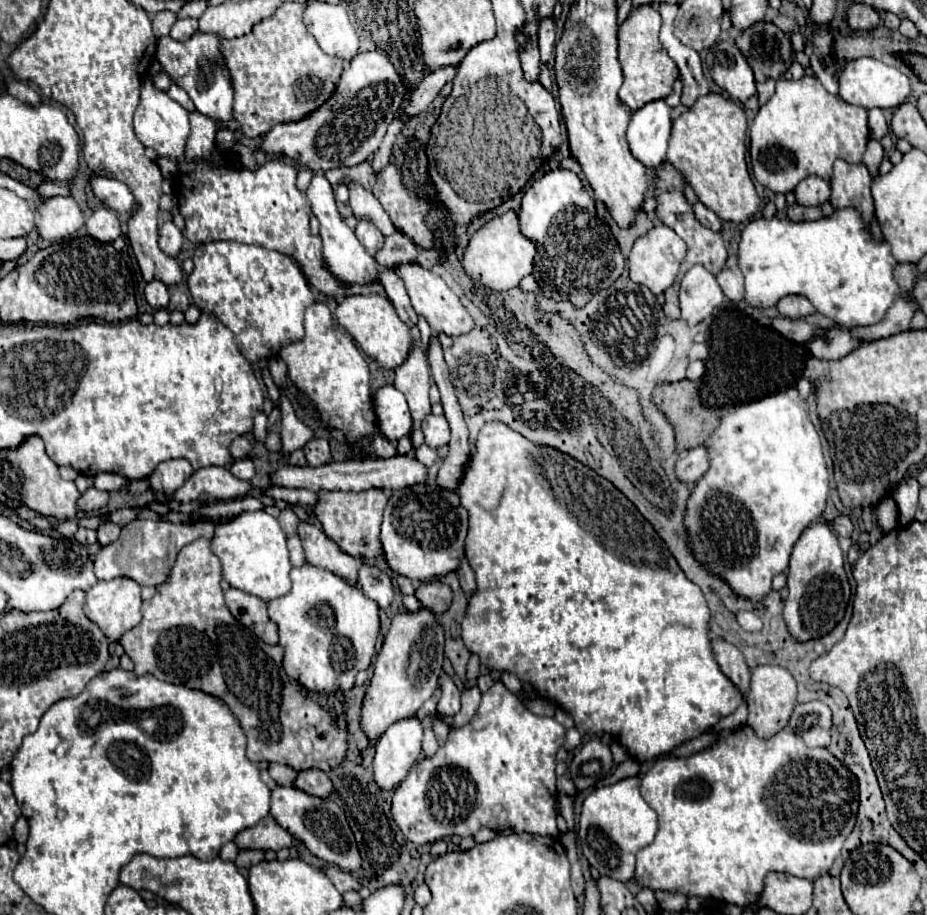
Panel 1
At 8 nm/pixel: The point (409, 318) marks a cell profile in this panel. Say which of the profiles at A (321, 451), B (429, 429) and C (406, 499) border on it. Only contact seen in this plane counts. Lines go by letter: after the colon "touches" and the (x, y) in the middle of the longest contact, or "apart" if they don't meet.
A: apart
B: apart
C: apart

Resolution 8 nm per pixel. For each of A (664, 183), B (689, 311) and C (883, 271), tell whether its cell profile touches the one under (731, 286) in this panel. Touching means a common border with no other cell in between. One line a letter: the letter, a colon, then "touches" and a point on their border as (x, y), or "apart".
A: touches (723, 267)
B: touches (720, 287)
C: touches (743, 277)

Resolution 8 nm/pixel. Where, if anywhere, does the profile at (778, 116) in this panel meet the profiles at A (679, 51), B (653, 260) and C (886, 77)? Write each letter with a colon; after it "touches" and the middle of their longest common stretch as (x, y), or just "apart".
A: apart
B: apart
C: touches (851, 103)

